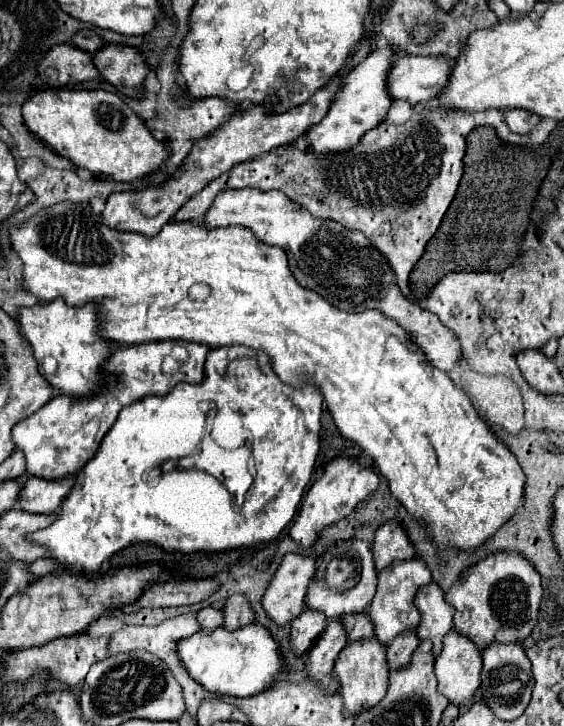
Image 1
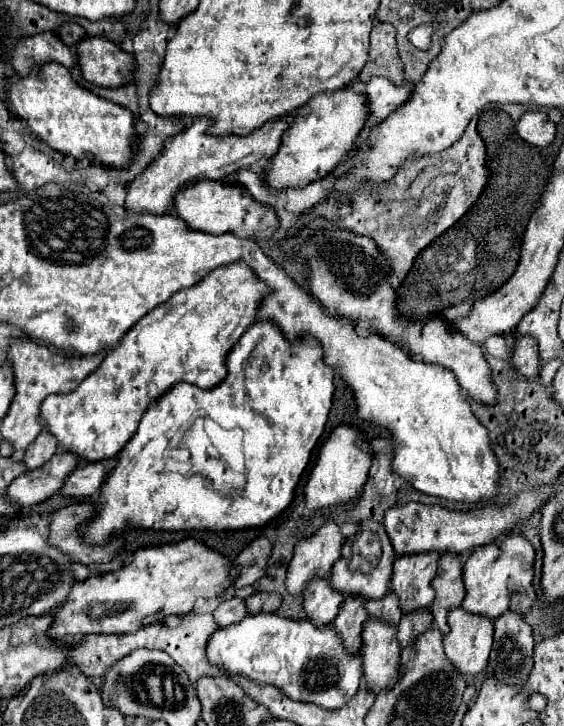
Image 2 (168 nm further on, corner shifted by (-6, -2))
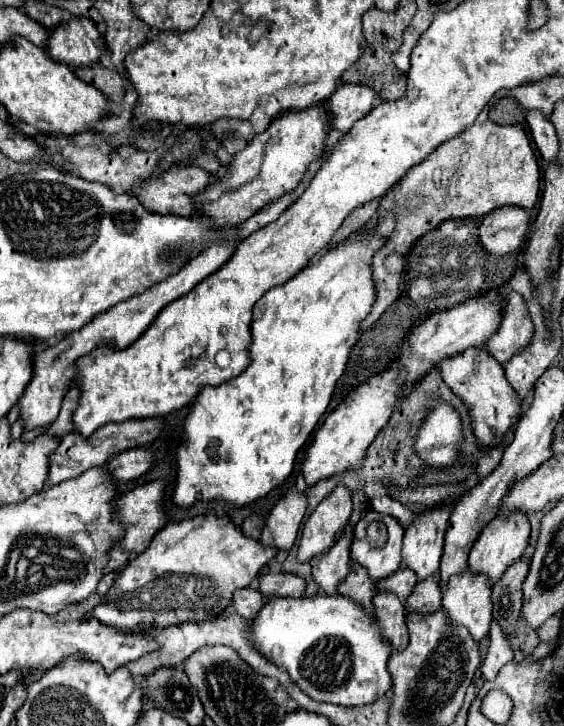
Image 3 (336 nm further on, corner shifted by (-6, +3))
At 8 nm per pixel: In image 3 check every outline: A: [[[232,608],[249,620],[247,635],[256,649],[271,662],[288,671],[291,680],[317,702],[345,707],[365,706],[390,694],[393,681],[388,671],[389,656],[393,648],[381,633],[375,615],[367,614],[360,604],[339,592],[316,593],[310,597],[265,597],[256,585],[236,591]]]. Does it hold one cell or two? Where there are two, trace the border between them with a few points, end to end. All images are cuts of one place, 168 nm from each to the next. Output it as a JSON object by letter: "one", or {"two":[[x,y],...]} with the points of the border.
{"A":{"two":[[268,598],[259,610],[249,621]]}}

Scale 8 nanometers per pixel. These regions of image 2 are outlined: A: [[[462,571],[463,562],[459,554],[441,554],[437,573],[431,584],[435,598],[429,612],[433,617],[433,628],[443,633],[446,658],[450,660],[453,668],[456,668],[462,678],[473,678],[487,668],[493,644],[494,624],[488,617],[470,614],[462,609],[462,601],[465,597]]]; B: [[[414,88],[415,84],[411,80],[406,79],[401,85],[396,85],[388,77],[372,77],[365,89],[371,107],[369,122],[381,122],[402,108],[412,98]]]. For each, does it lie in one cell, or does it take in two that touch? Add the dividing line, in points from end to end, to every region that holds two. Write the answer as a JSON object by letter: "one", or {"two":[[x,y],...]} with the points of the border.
{"A":{"two":[[461,606],[455,606],[447,614],[448,631],[444,636]]},"B":"one"}

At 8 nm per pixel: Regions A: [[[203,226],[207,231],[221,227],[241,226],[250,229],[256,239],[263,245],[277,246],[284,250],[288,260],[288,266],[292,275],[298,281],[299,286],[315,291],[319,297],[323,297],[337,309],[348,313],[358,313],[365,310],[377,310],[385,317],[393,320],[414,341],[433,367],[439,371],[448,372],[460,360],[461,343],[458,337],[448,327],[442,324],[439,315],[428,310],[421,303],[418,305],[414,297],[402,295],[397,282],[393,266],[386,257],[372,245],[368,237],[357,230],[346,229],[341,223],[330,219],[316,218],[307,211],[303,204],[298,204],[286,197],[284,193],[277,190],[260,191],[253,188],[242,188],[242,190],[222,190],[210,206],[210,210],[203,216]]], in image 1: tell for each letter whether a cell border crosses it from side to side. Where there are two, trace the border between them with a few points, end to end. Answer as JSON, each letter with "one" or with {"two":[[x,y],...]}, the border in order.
{"A":"one"}

